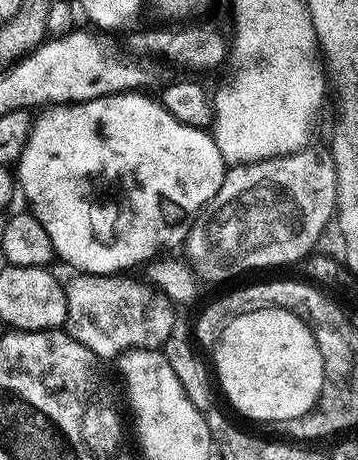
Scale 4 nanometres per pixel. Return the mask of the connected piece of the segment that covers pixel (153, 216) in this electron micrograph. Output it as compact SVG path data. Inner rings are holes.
M127 91L125 93L110 93L106 97L97 97L91 101L75 101L73 103L54 103L43 111L39 117L33 118L30 126L30 134L26 139L26 145L22 148L16 162L16 185L26 196L29 212L44 227L48 233L48 239L52 241L52 247L60 262L67 261L71 270L79 273L122 273L123 271L134 271L134 268L145 266L159 256L161 249L169 245L178 246L183 242L184 229L178 226L186 216L197 214L206 208L220 183L224 179L228 168L228 162L222 158L220 151L214 146L213 136L206 129L197 129L191 125L185 125L176 120L162 106L161 100L145 97L142 91Z

